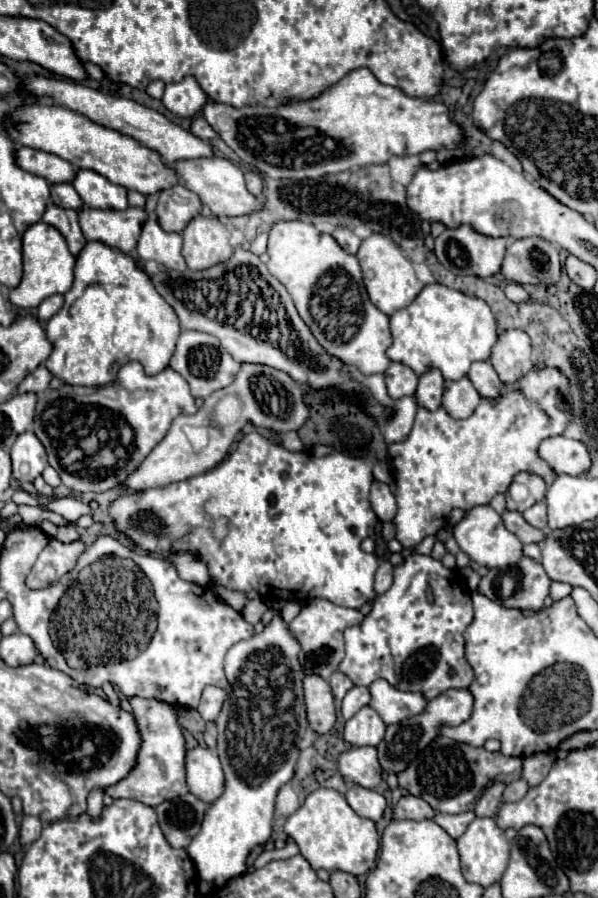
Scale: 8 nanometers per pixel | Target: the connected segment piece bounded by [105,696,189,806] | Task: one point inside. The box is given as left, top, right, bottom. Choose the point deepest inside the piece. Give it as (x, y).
(159, 775)

